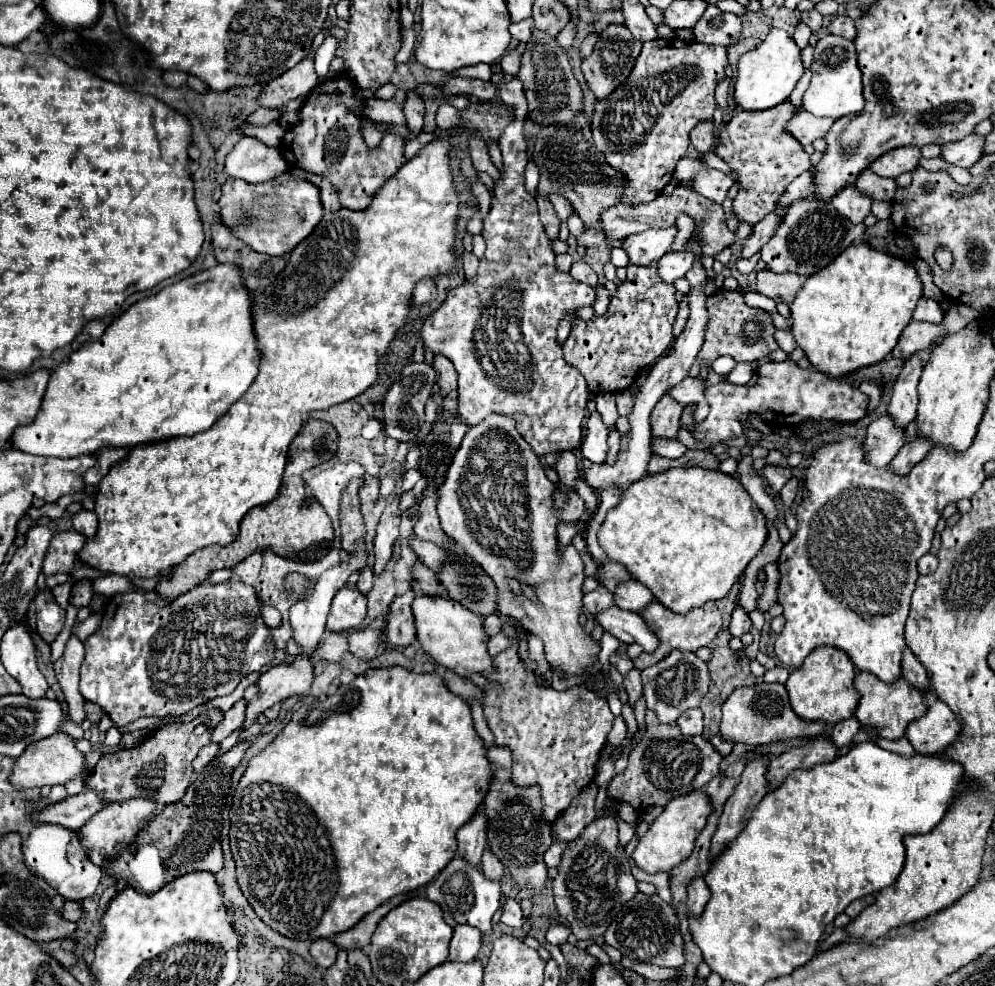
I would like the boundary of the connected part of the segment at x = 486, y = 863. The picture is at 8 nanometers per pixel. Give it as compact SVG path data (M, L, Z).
M485 848L485 852L483 852L481 870L483 870L483 874L487 874L487 878L501 880L501 876L503 876L503 864L497 860L497 856L489 848Z

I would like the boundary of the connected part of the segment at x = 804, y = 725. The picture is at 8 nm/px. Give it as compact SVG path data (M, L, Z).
M759 682L751 688L735 688L733 694L723 702L723 720L721 720L721 738L743 742L747 746L761 746L777 740L791 740L799 736L815 736L825 728L825 722L807 722L799 718L789 704L789 696L783 684L765 684Z

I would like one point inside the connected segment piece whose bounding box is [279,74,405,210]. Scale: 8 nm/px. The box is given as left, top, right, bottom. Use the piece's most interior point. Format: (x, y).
(327, 141)

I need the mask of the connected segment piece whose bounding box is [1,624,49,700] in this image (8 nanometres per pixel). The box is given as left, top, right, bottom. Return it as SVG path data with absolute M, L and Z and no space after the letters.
M13 624L1 640L1 662L5 670L21 684L21 694L27 698L43 698L47 680L35 662L35 644L25 624Z

